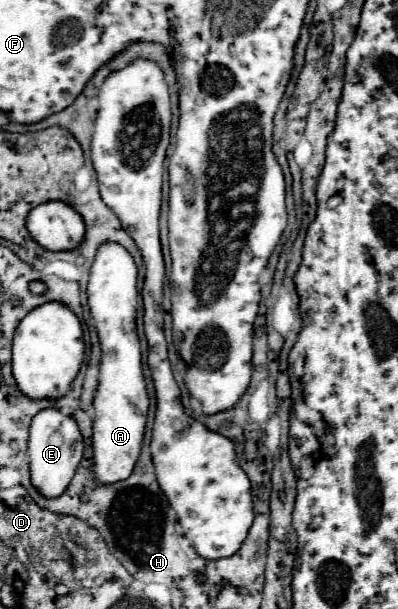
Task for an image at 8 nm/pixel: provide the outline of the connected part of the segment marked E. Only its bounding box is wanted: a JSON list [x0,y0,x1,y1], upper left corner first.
[28,409,84,497]

